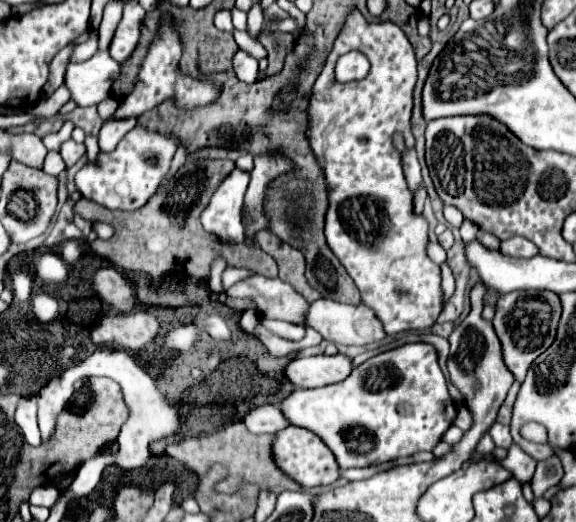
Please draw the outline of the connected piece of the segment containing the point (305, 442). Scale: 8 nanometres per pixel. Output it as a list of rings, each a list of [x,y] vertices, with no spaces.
[[[288,426],[280,430],[272,444],[272,452],[274,452],[276,464],[304,488],[328,486],[340,478],[336,456],[332,454],[332,450],[328,450],[328,446],[324,446],[324,440],[320,436],[312,434],[312,430],[304,430],[300,426]]]

